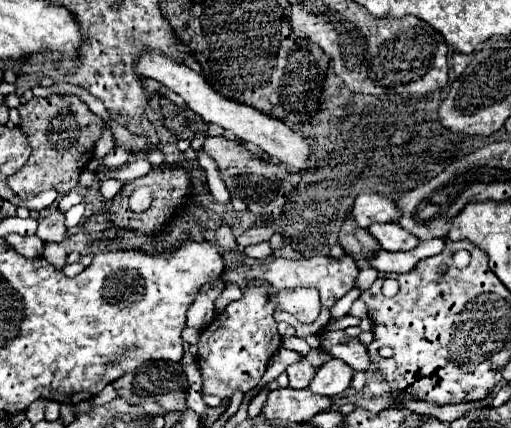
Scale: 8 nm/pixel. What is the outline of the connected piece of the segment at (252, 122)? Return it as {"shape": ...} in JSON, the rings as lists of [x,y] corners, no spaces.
{"shape":[[[145,52],[145,56],[137,56],[137,74],[161,82],[165,88],[179,94],[187,102],[187,106],[195,114],[199,114],[207,124],[219,124],[221,128],[225,128],[233,136],[241,138],[243,142],[251,142],[251,144],[259,146],[271,158],[277,158],[279,162],[291,166],[293,172],[317,168],[317,164],[309,164],[309,156],[311,156],[309,142],[301,134],[297,134],[293,128],[289,128],[287,124],[281,124],[279,120],[275,120],[251,106],[245,106],[245,104],[239,104],[233,100],[225,100],[219,92],[215,92],[211,88],[211,84],[201,74],[193,72],[191,68],[187,68],[183,64],[173,62],[167,56],[161,56],[161,52]]]}

